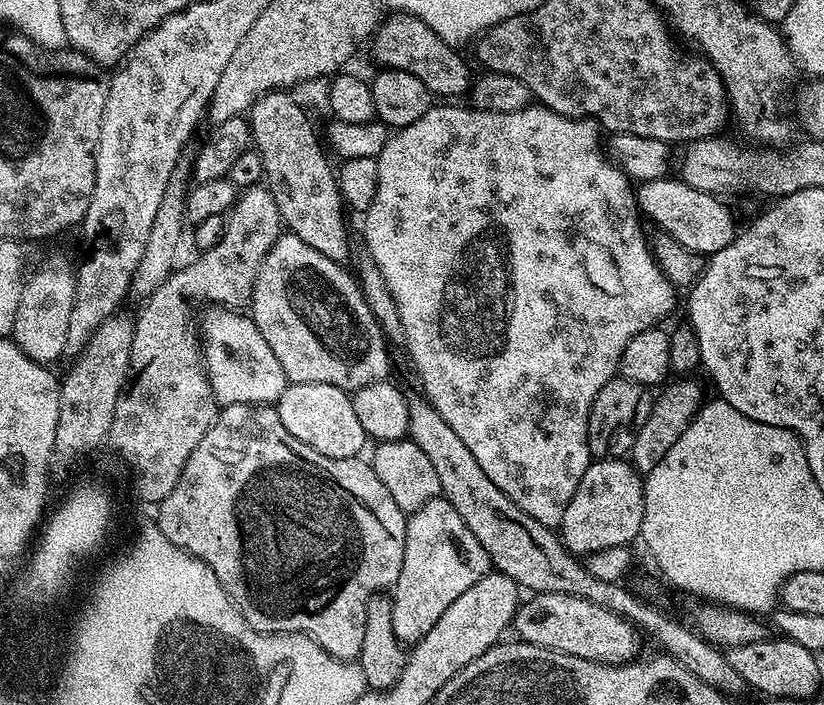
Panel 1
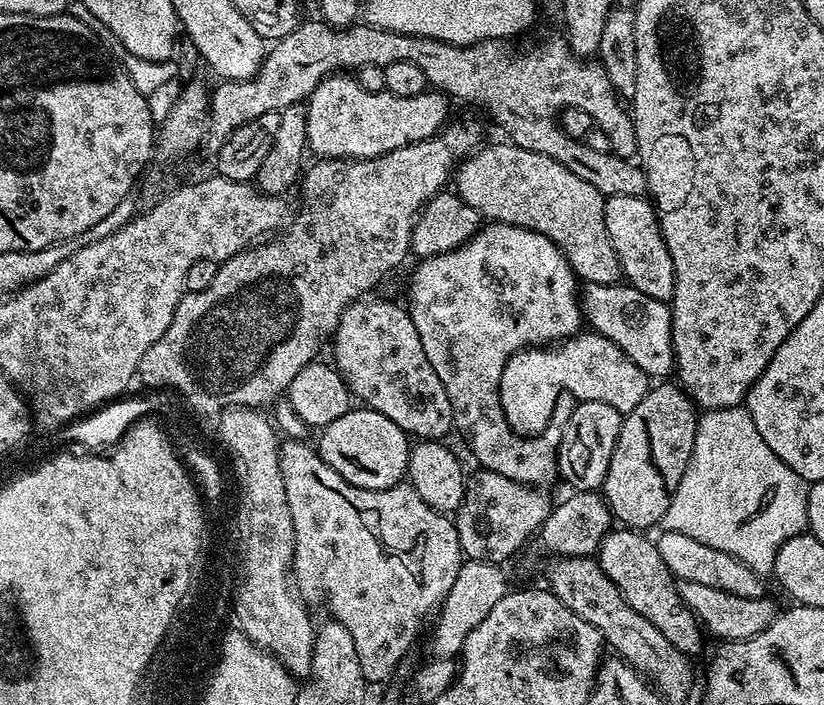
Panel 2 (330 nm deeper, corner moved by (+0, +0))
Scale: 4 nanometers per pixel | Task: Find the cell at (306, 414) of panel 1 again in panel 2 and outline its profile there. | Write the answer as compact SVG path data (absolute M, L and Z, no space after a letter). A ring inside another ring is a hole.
M367 406L353 407L319 429L320 457L346 482L366 490L386 490L405 479L410 449L409 433Z

